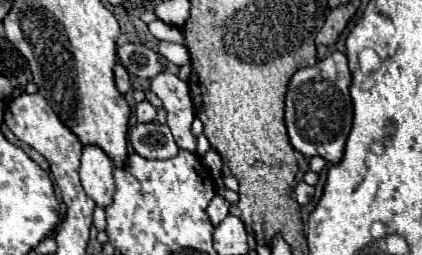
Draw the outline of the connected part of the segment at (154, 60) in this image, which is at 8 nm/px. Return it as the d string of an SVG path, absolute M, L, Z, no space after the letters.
M124 43L118 47L118 61L126 67L130 75L152 79L158 75L164 65L158 61L158 55L142 43Z

